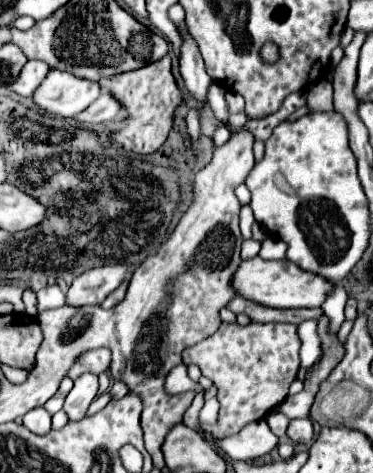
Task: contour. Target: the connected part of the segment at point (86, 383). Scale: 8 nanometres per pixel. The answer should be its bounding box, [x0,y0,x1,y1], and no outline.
[64,374,98,420]

